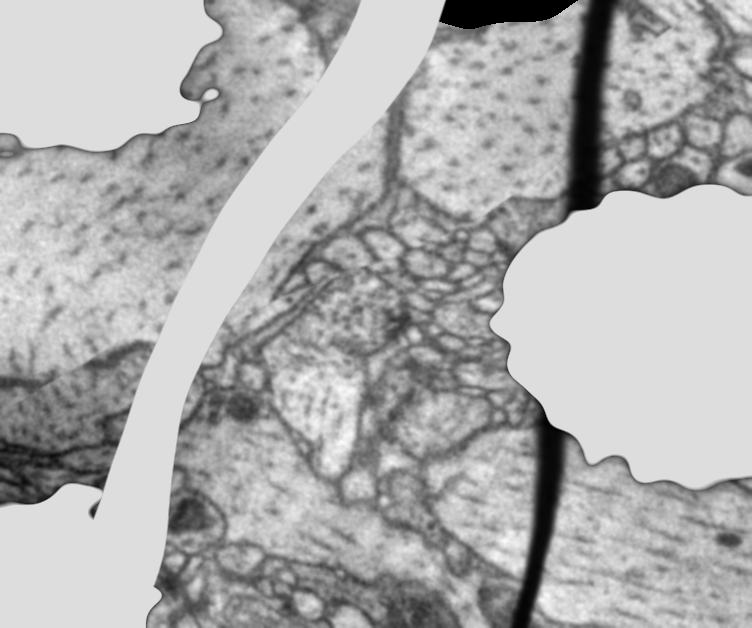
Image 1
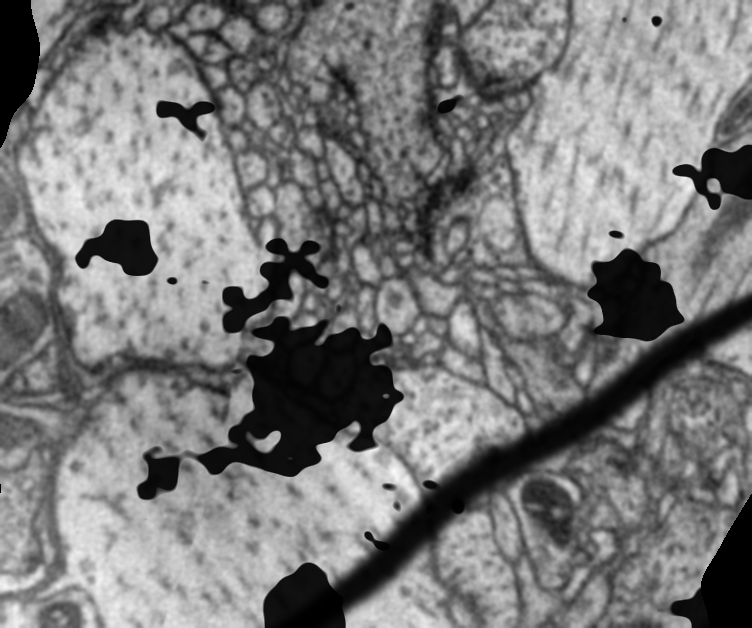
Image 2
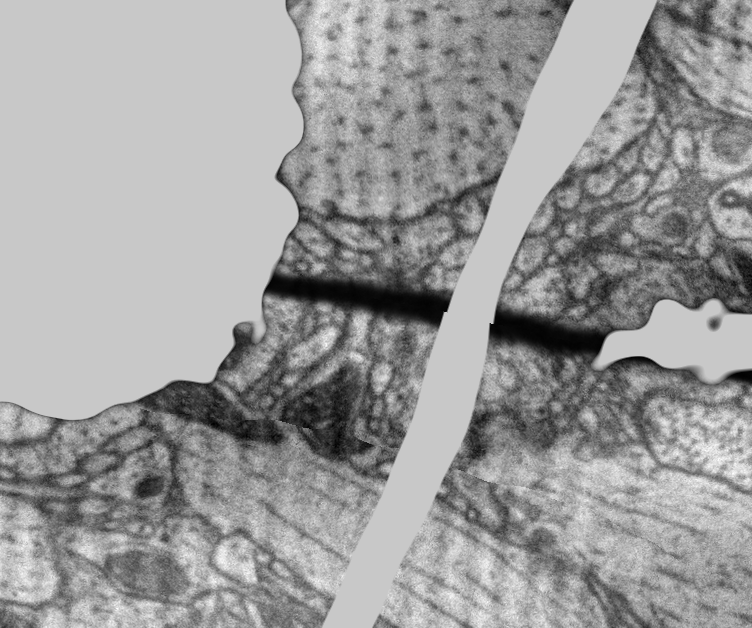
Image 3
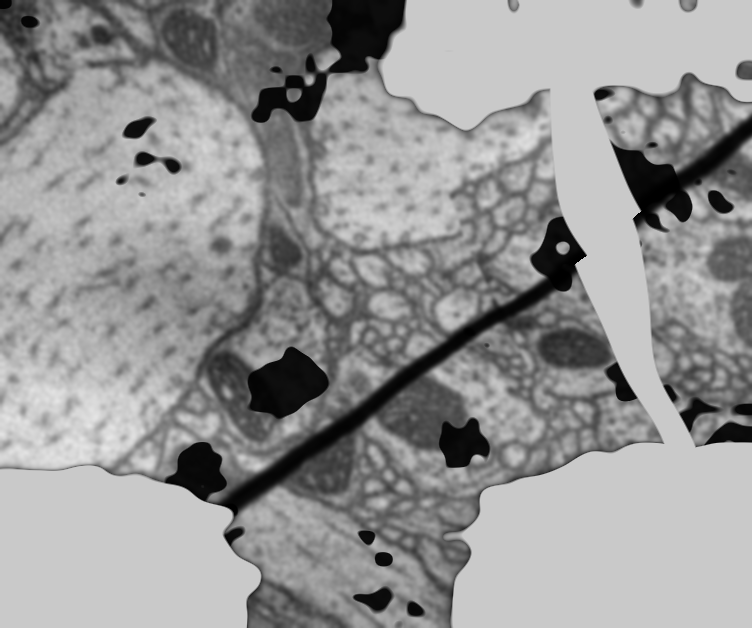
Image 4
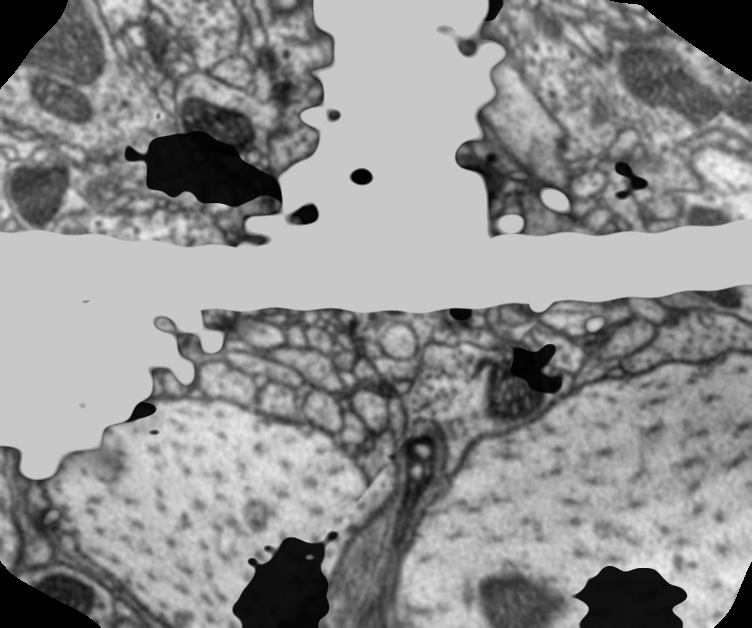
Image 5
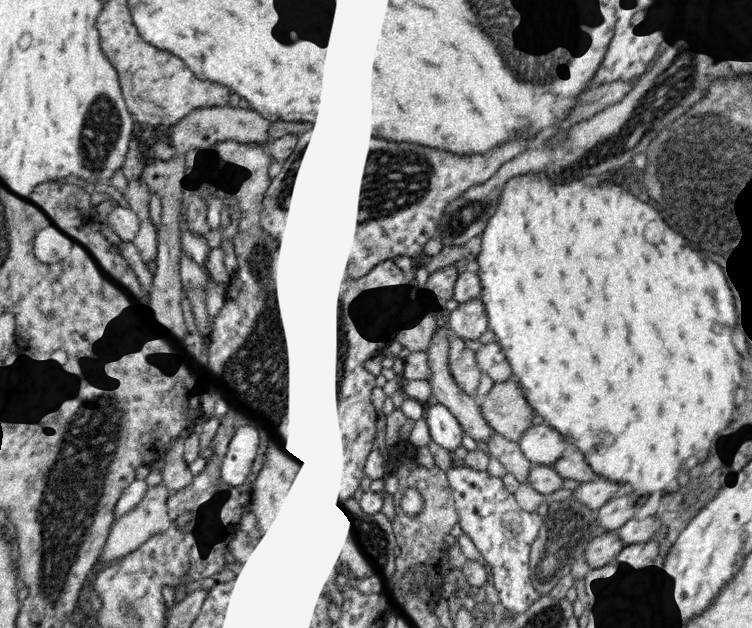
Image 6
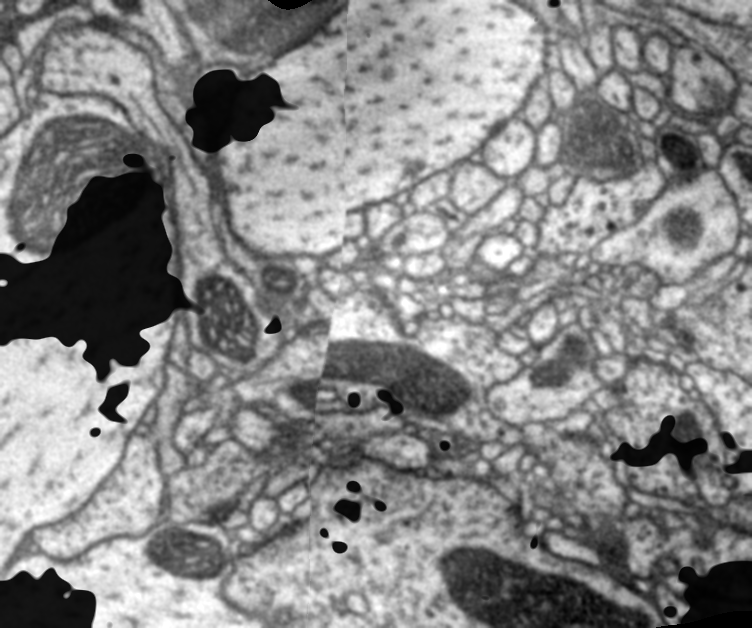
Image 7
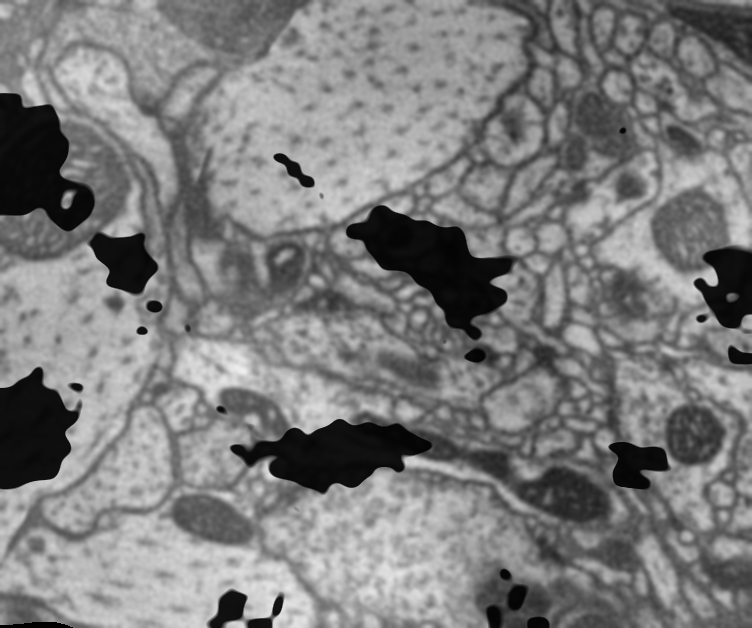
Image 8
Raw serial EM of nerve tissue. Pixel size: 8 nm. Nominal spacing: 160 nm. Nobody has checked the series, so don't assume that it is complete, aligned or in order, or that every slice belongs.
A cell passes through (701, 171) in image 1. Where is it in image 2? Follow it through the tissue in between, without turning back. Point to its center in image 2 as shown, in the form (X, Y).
(242, 34)

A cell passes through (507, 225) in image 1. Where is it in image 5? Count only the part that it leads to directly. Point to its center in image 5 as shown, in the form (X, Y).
(219, 379)

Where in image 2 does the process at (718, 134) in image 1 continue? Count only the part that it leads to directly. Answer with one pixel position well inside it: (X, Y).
(205, 17)

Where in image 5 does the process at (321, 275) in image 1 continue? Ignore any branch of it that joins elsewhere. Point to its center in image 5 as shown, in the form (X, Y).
(372, 407)

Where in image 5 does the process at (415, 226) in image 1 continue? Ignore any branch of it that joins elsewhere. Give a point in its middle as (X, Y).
(274, 398)

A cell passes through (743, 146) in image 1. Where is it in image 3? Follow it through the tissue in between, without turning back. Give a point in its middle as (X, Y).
(726, 150)

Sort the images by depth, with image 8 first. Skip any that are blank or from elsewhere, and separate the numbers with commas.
8, 7, 6, 5, 4, 3, 2, 1

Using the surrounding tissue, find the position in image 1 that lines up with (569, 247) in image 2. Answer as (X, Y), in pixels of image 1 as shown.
(523, 481)

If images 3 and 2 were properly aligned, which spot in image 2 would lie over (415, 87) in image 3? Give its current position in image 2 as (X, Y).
(158, 234)

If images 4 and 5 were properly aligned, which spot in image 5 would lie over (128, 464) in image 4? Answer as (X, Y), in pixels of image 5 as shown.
(650, 366)

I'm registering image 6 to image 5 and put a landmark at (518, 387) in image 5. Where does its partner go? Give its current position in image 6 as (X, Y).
(368, 184)

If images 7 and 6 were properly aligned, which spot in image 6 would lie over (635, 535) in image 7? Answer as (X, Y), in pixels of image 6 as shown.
(136, 577)

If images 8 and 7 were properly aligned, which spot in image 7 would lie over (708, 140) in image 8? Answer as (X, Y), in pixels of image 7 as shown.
(699, 142)

